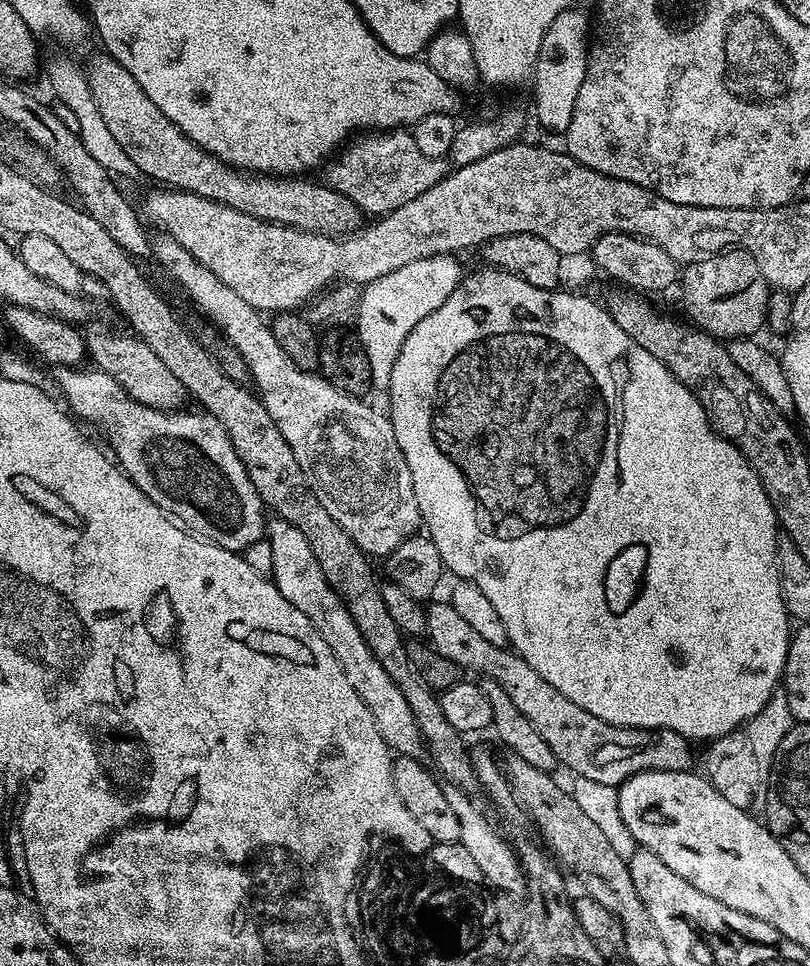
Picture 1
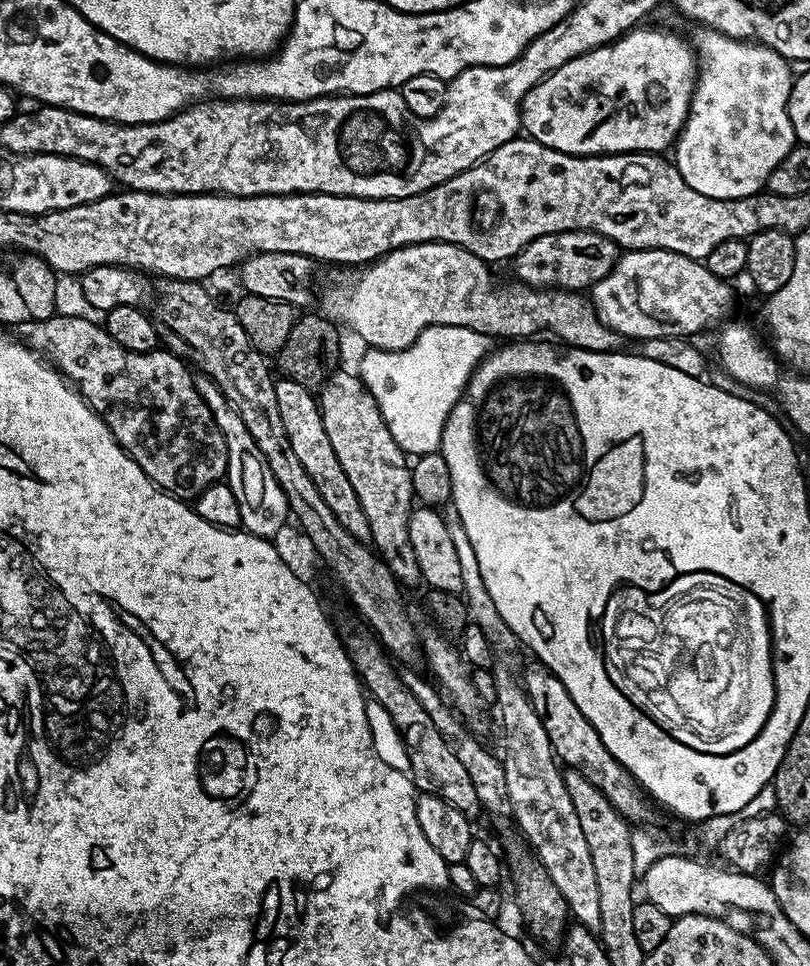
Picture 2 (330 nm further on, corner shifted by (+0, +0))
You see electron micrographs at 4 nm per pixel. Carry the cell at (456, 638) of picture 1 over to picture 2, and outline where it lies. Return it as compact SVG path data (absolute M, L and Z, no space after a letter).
M333 371L318 392L320 413L322 422L326 426L326 435L330 438L330 446L334 446L334 454L338 454L338 462L342 462L342 470L346 470L346 478L350 478L354 491L358 493L358 502L362 502L366 522L370 522L371 543L375 551L384 559L386 566L390 566L394 578L400 581L401 585L419 585L421 579L418 557L414 555L414 546L410 546L410 526L408 525L414 507L409 457L398 446L398 442L394 442L378 410L378 402L374 402L370 390L360 381L359 375L355 371L340 371Z

